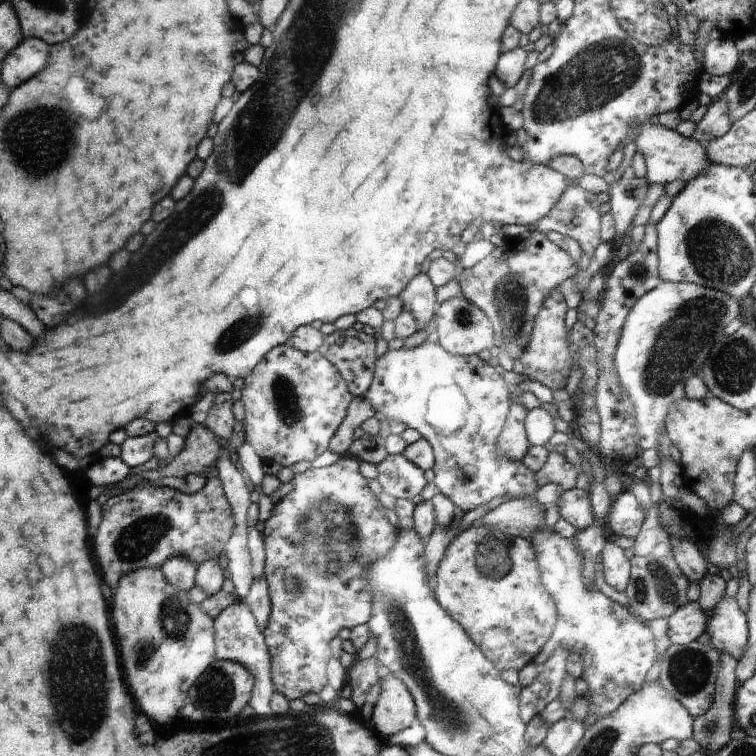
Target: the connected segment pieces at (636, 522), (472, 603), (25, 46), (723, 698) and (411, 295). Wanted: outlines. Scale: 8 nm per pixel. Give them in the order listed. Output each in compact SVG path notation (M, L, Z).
M626 490L614 498L614 506L609 509L608 531L614 535L635 539L639 536L646 515L647 512L644 512L634 493Z
M468 526L445 550L433 585L438 604L464 627L501 671L520 672L555 632L556 608L541 580L536 552L524 537Z
M27 38L10 54L3 65L3 82L15 89L30 81L50 64L51 45L44 39Z
M721 652L714 704L702 716L695 716L693 739L710 752L718 752L732 740L736 667L737 661L727 652Z
M425 272L415 277L398 296L404 302L404 309L418 322L418 331L428 327L440 307L436 301L435 290L434 284Z

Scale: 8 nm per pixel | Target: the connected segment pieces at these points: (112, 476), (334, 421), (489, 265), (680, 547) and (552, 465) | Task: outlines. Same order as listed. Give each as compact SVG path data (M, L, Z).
M121 457L98 460L93 462L86 470L89 483L104 488L123 482L131 472L131 468Z
M286 344L275 346L244 379L241 389L244 404L244 436L256 454L280 466L298 460L314 460L328 450L332 436L347 418L355 396L334 363L318 351L304 353Z
M530 229L518 236L508 237L506 242L472 268L461 269L456 282L462 296L480 307L493 323L496 322L496 346L505 347L508 354L516 359L530 340L532 322L540 312L542 302L552 289L576 275L580 269L577 264L570 253L550 242L544 233Z
M670 534L670 546L676 564L689 582L700 582L707 574L708 562L701 550L686 538L674 538Z
M550 451L544 466L535 473L536 484L539 487L547 484L555 484L565 491L576 487L576 478L580 470L574 470L574 465L570 466L564 455L556 451Z

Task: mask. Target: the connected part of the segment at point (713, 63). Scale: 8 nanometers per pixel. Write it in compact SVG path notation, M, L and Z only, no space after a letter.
M729 38L714 39L705 45L702 71L714 76L731 76L739 66L741 52Z

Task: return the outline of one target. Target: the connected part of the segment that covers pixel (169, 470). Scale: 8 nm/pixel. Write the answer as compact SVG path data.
M194 422L185 437L181 452L167 465L160 466L158 474L164 478L166 476L182 477L189 474L210 477L216 474L216 462L222 449L210 429Z

